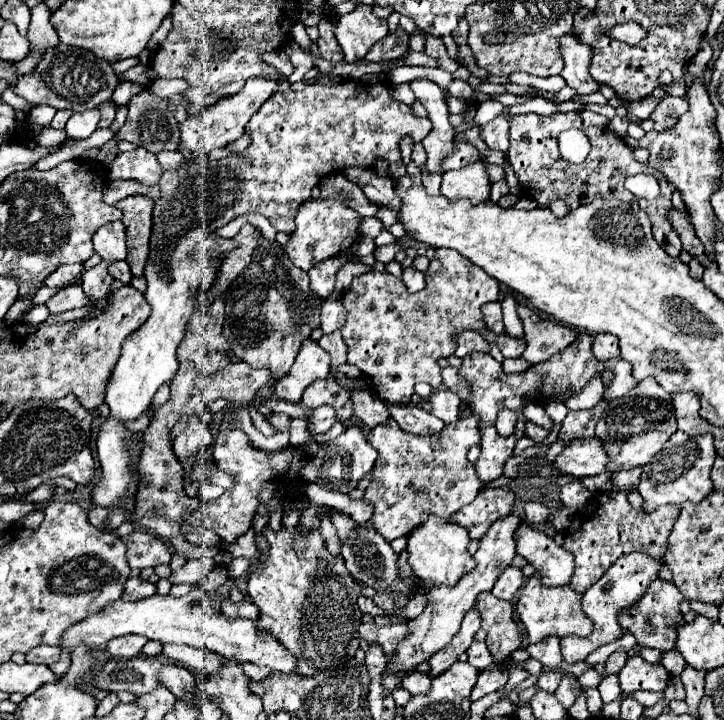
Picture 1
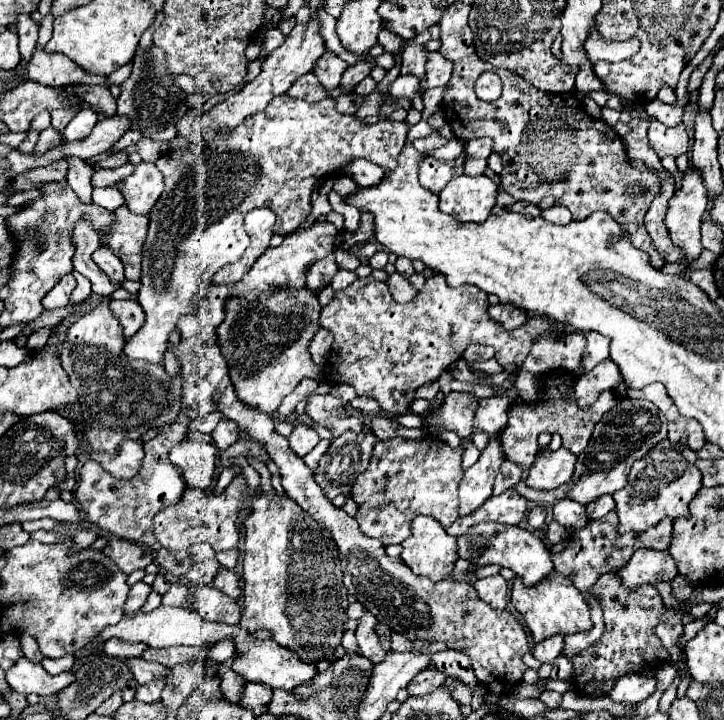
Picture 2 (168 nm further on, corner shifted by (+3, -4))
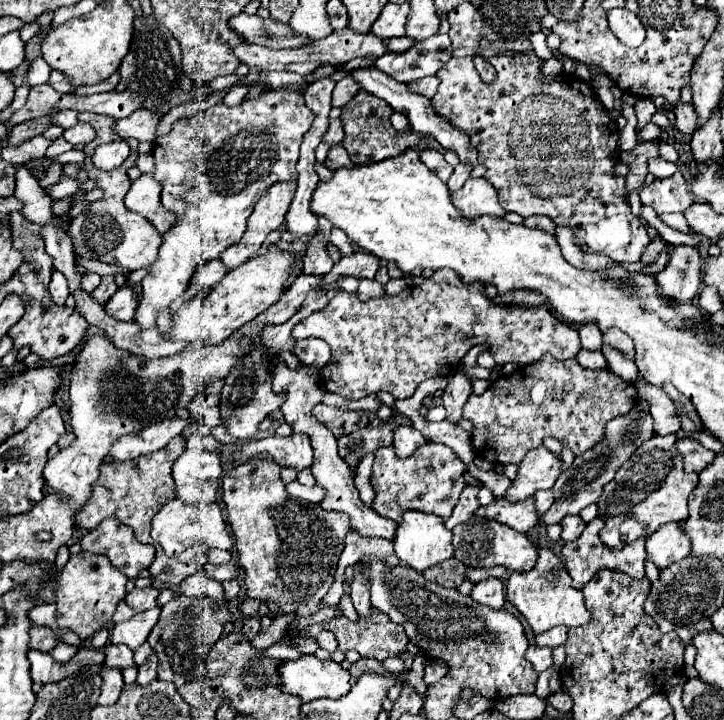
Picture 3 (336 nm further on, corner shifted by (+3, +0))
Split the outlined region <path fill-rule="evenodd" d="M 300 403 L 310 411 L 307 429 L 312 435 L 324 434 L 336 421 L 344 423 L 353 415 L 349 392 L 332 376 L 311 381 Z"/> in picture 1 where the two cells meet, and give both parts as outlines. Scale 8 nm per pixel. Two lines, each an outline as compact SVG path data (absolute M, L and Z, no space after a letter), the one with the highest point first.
M332 376L311 381L311 384L304 389L300 403L310 412L320 405L332 404L336 410L337 421L343 423L353 415L349 392L339 386Z
M332 404L320 405L320 407L309 413L307 429L312 435L324 434L332 428L332 424L336 421L337 415L334 406Z

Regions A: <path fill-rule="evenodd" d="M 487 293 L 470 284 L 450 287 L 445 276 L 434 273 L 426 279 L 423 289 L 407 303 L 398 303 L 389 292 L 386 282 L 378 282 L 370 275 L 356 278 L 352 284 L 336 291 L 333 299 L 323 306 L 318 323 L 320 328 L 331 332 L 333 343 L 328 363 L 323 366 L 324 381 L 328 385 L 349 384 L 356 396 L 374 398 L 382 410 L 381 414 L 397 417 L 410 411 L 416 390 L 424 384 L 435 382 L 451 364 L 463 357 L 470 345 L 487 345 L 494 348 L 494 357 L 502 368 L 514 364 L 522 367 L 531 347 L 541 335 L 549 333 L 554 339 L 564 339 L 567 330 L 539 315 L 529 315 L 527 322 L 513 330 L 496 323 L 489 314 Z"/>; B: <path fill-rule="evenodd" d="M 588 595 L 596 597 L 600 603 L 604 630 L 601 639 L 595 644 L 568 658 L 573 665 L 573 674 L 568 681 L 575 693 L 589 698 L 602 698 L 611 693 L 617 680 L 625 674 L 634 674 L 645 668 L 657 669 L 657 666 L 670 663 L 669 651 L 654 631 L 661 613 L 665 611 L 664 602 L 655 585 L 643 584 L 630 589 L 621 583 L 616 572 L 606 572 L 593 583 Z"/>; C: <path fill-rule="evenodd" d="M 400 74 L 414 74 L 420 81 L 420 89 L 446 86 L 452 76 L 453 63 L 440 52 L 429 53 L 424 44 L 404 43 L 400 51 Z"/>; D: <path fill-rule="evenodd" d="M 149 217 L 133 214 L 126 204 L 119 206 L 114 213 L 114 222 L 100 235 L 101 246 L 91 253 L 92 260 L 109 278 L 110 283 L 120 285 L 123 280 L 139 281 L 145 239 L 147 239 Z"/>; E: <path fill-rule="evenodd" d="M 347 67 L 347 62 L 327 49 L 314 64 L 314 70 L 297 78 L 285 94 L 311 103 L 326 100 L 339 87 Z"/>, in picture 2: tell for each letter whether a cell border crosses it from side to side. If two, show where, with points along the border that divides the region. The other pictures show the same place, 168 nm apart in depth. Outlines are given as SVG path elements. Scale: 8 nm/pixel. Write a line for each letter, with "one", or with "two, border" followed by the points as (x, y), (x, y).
A: one
B: one
C: two, border (430, 53), (424, 63), (423, 79), (420, 81)
D: two, border (101, 245), (103, 244), (120, 260), (123, 266), (123, 275), (126, 278)
E: two, border (312, 71), (317, 78), (317, 82), (328, 94)

